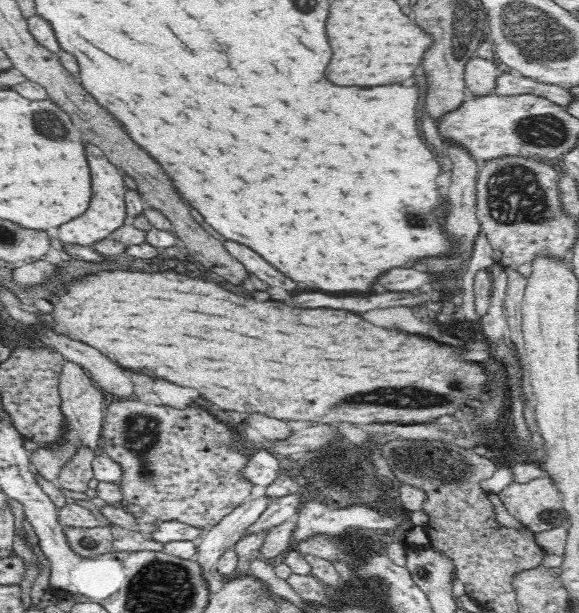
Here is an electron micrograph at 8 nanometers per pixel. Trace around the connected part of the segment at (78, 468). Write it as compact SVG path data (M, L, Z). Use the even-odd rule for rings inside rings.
M79 447L76 455L61 469L57 486L61 490L85 493L89 481L94 478L92 462L96 455L97 452L89 448Z

